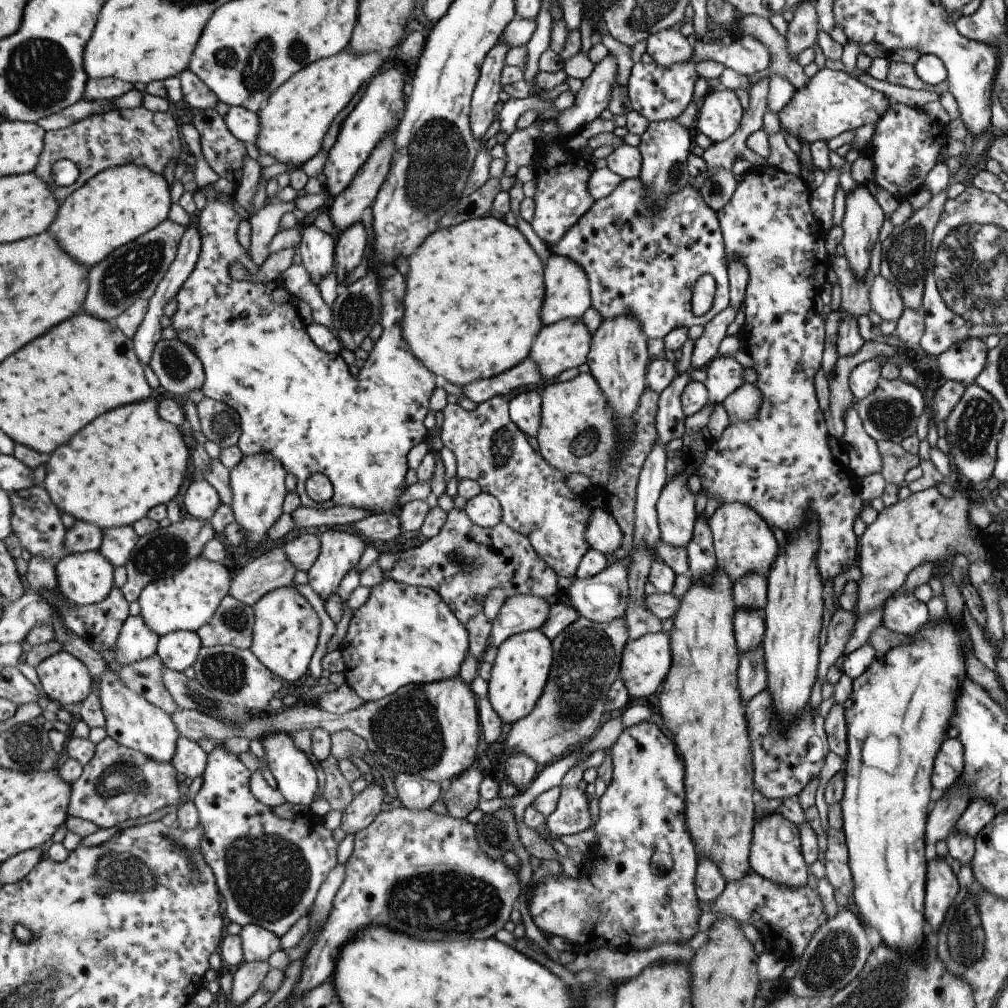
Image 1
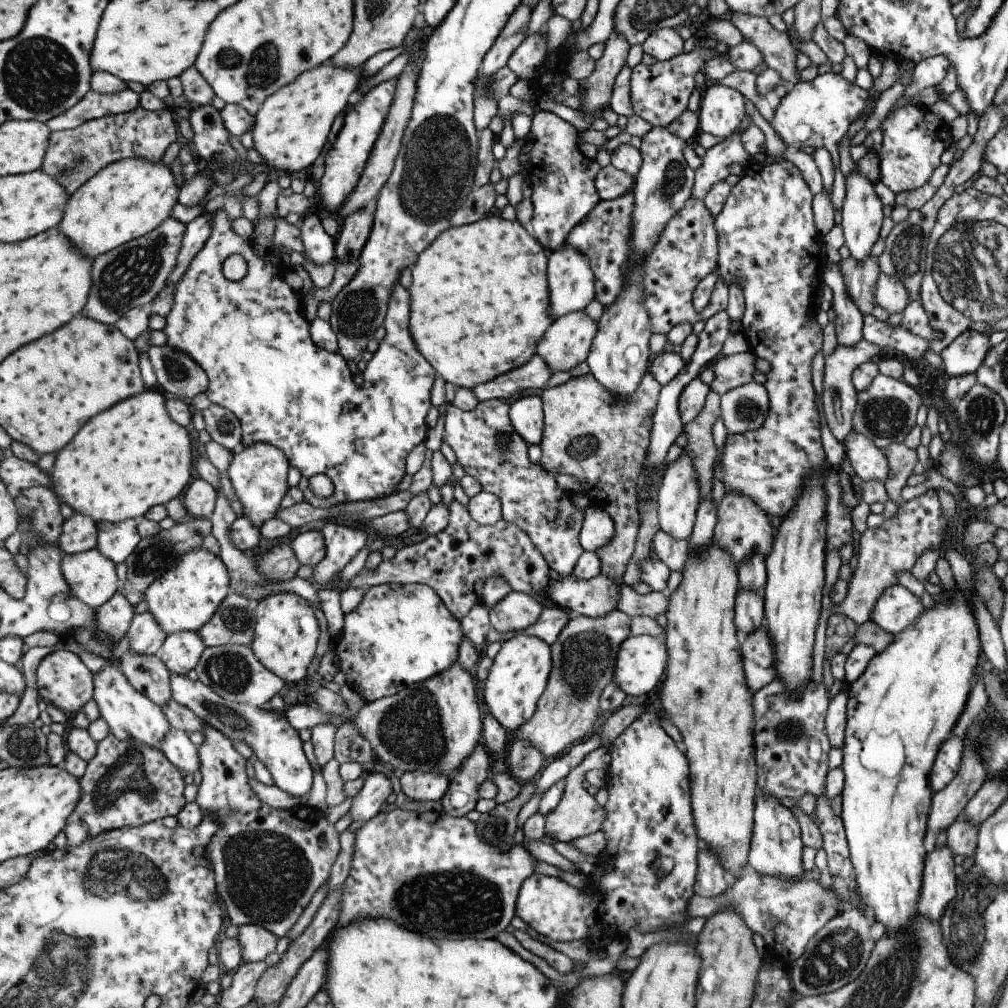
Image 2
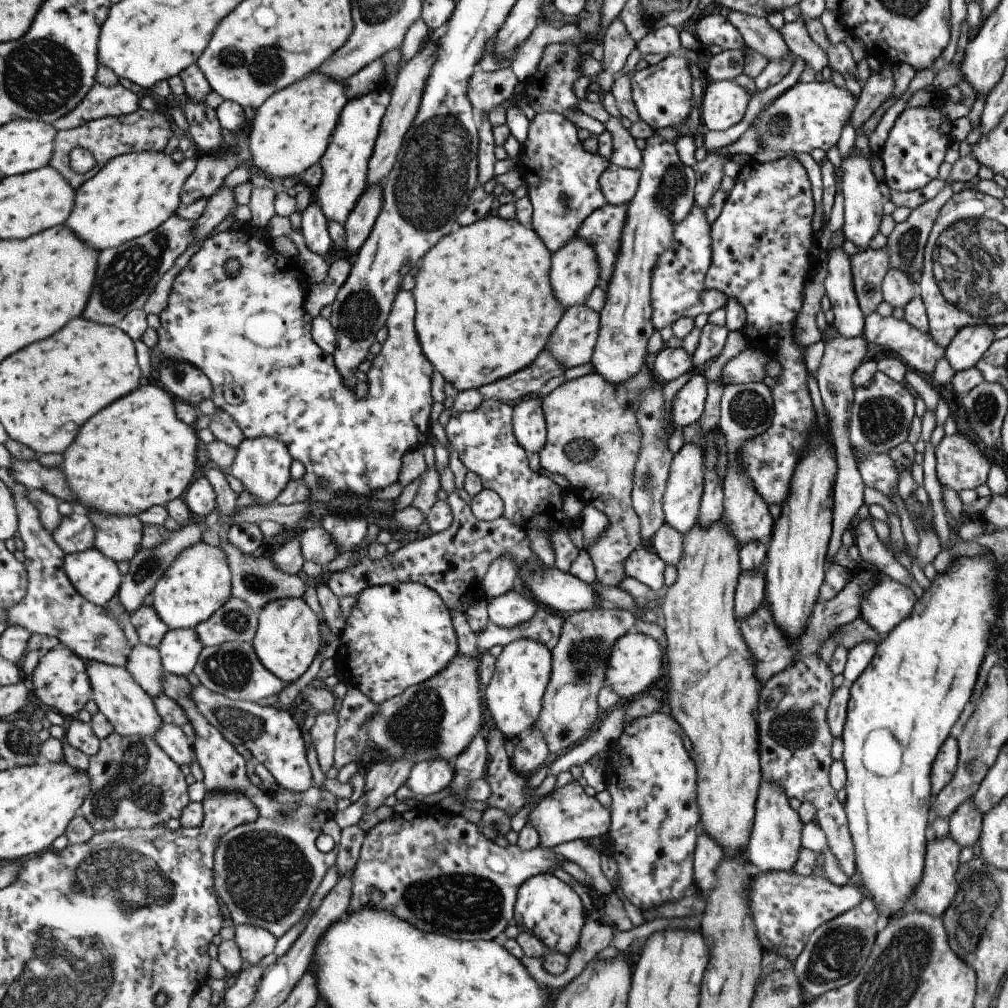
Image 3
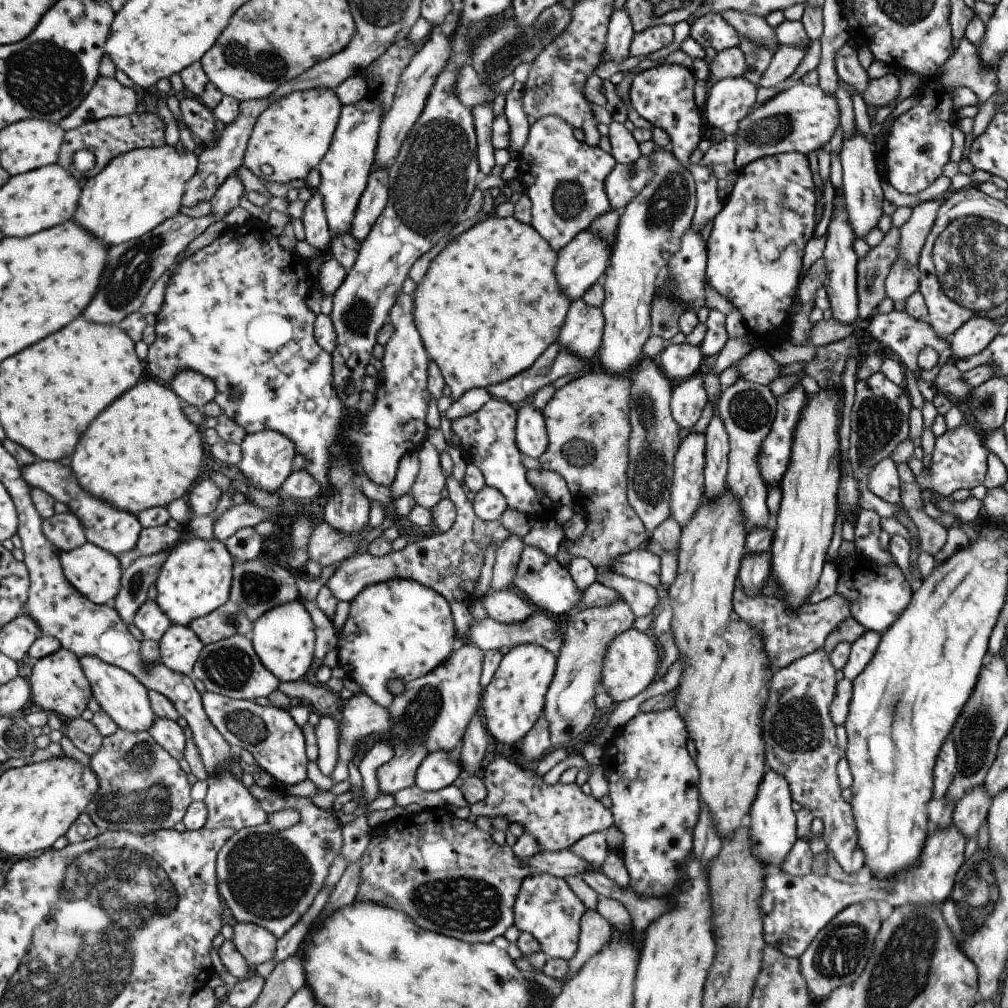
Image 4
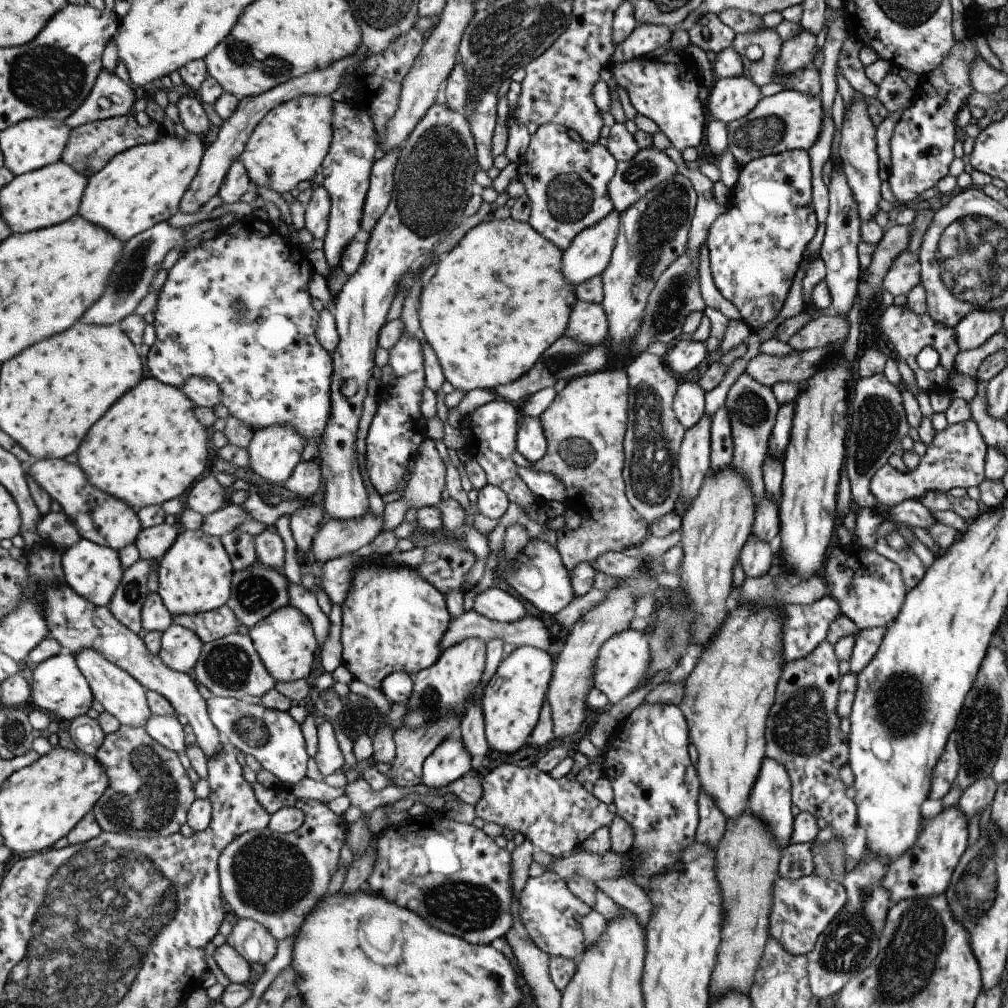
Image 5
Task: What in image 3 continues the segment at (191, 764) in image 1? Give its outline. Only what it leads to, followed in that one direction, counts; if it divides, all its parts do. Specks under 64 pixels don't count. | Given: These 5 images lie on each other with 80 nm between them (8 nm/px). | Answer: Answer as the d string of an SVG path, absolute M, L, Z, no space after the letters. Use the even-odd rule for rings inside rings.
M165 723L154 739L177 764L189 765L192 763L193 757L195 757L194 746L189 745L189 740L180 726Z

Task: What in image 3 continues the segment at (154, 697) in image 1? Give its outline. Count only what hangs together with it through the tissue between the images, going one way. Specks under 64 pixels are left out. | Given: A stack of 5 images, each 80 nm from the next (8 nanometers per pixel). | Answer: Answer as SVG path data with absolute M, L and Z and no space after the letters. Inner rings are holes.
M139 642L132 650L126 667L150 695L156 697L163 693L165 670L158 648Z

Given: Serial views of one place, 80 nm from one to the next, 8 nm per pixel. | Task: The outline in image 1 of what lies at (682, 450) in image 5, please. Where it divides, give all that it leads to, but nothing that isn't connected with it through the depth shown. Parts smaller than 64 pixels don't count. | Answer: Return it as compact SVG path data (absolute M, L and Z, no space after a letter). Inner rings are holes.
M683 470L667 481L655 503L659 536L667 545L685 547L692 535L697 514L694 494L687 487L687 477Z

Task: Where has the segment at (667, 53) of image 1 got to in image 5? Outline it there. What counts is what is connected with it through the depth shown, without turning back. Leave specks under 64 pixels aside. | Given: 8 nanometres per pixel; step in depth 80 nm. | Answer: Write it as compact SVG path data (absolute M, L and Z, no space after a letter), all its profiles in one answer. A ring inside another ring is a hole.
M636 24L629 36L614 48L614 53L609 60L616 63L648 56L655 48L667 42L671 33L671 29L663 25Z

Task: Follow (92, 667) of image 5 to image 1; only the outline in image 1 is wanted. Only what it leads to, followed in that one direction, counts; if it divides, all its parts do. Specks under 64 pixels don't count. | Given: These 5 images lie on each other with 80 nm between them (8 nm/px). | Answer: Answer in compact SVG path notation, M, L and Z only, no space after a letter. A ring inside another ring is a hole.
M110 667L100 677L98 690L107 736L129 748L148 754L155 760L173 763L181 734L168 712L129 688L122 681L120 674Z

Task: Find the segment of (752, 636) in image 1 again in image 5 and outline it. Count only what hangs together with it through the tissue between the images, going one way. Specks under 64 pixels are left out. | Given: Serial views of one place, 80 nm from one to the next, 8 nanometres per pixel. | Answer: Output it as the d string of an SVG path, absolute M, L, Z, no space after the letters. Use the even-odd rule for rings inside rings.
M753 533L745 539L745 544L738 554L745 577L757 578L765 574L774 560L774 545L759 540Z

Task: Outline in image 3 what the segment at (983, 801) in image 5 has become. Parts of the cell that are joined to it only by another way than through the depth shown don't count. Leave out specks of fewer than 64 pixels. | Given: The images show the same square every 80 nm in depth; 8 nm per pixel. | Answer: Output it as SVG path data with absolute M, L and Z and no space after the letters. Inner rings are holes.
M973 799L958 804L947 819L948 835L961 849L975 844L980 835L982 812L976 807Z

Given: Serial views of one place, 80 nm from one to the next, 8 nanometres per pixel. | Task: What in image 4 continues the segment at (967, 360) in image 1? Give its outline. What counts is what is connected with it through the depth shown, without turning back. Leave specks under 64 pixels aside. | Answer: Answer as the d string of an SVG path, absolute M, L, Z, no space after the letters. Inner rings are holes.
M977 314L965 321L949 338L953 359L966 360L968 356L981 352L997 334L1000 323L1001 321L978 317Z

